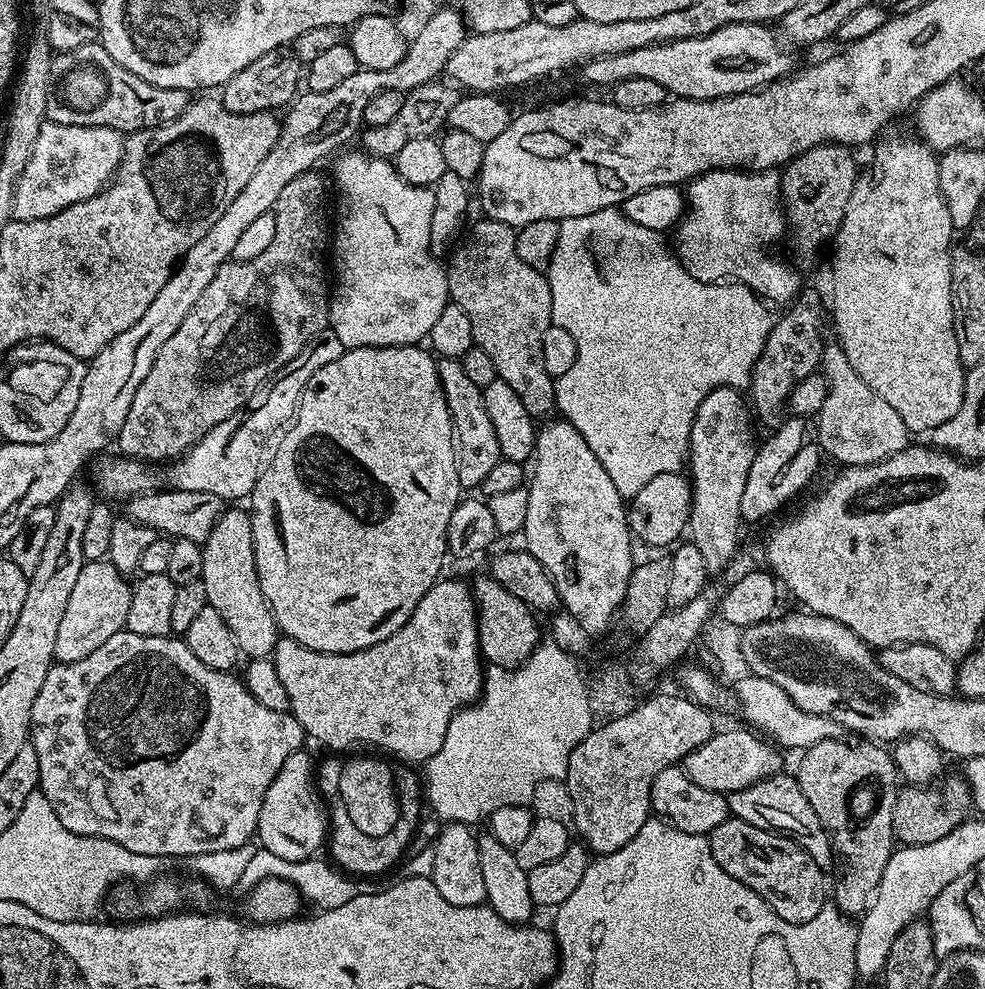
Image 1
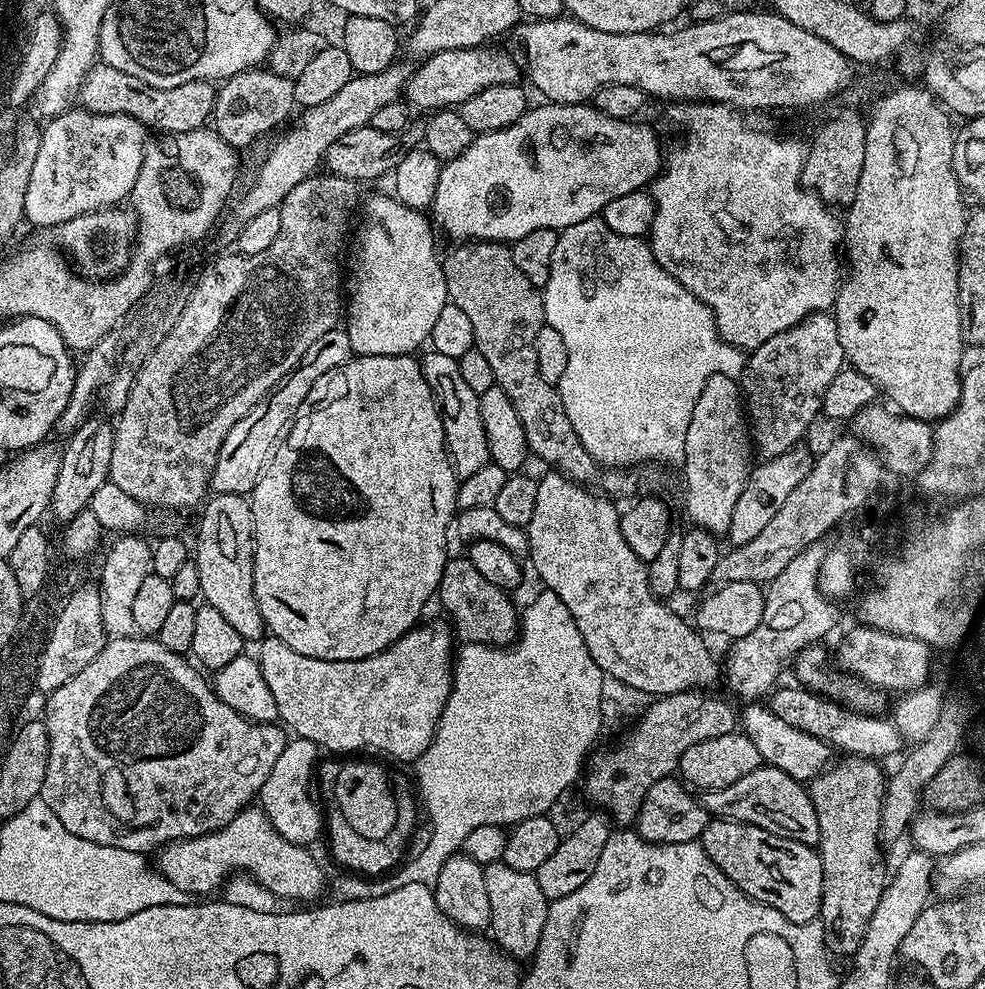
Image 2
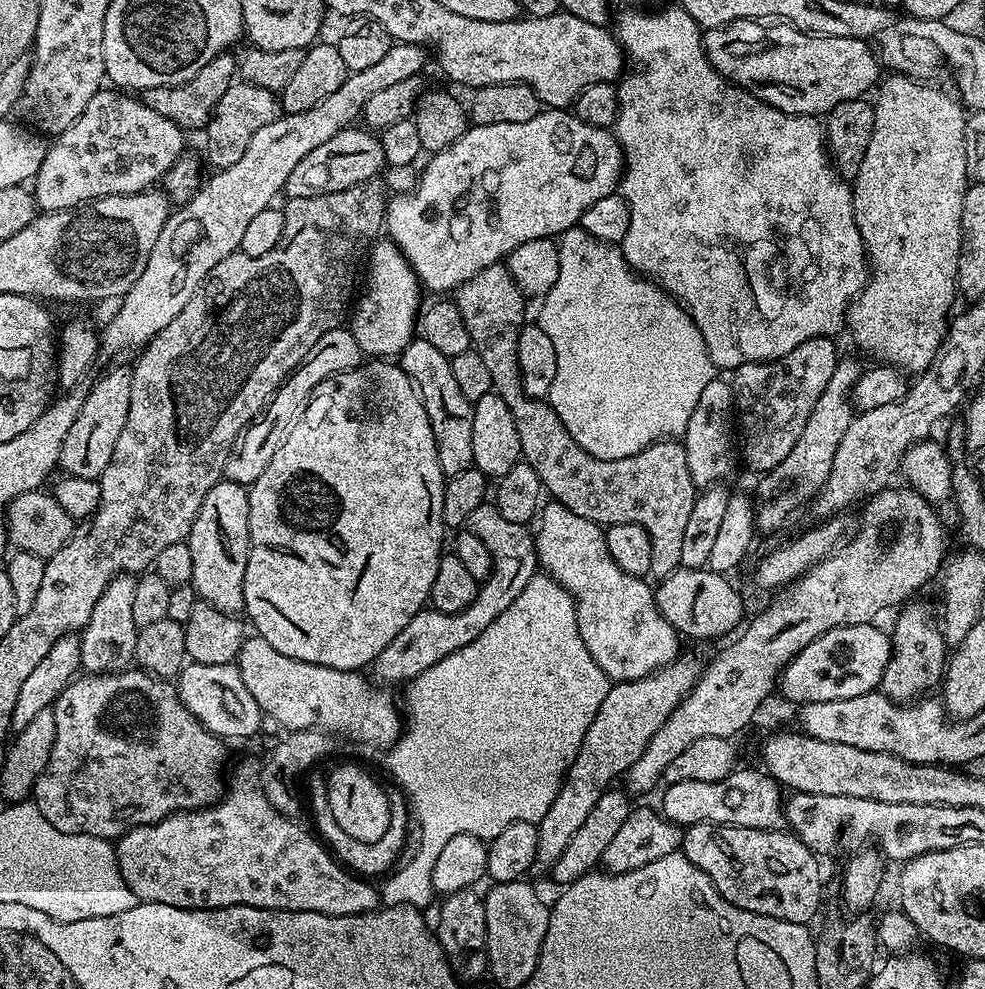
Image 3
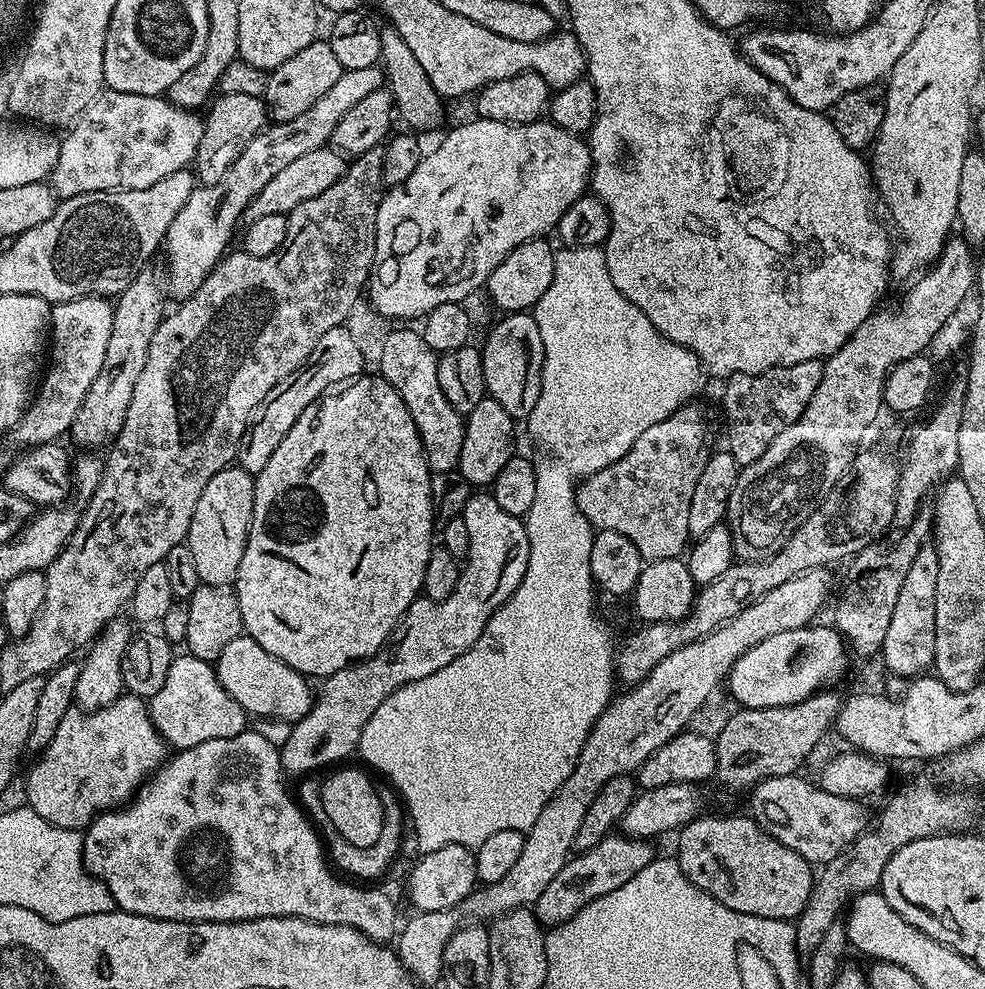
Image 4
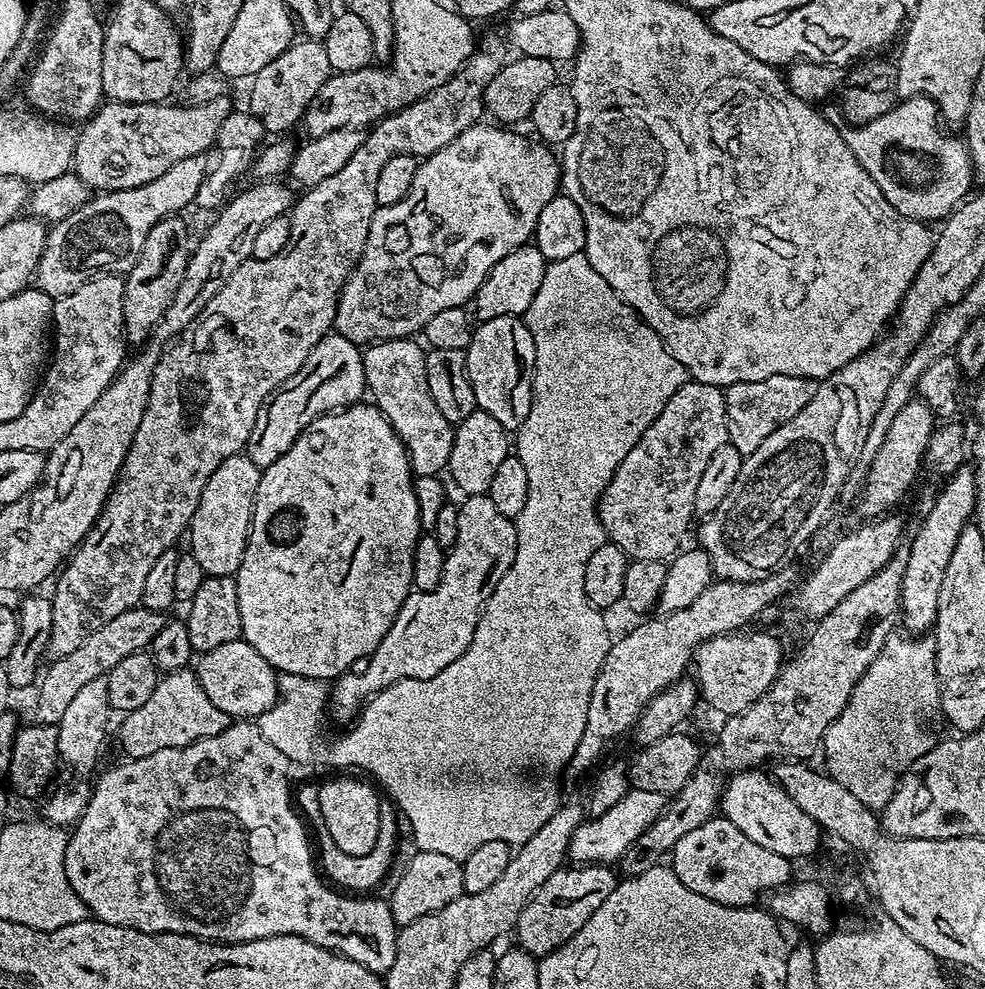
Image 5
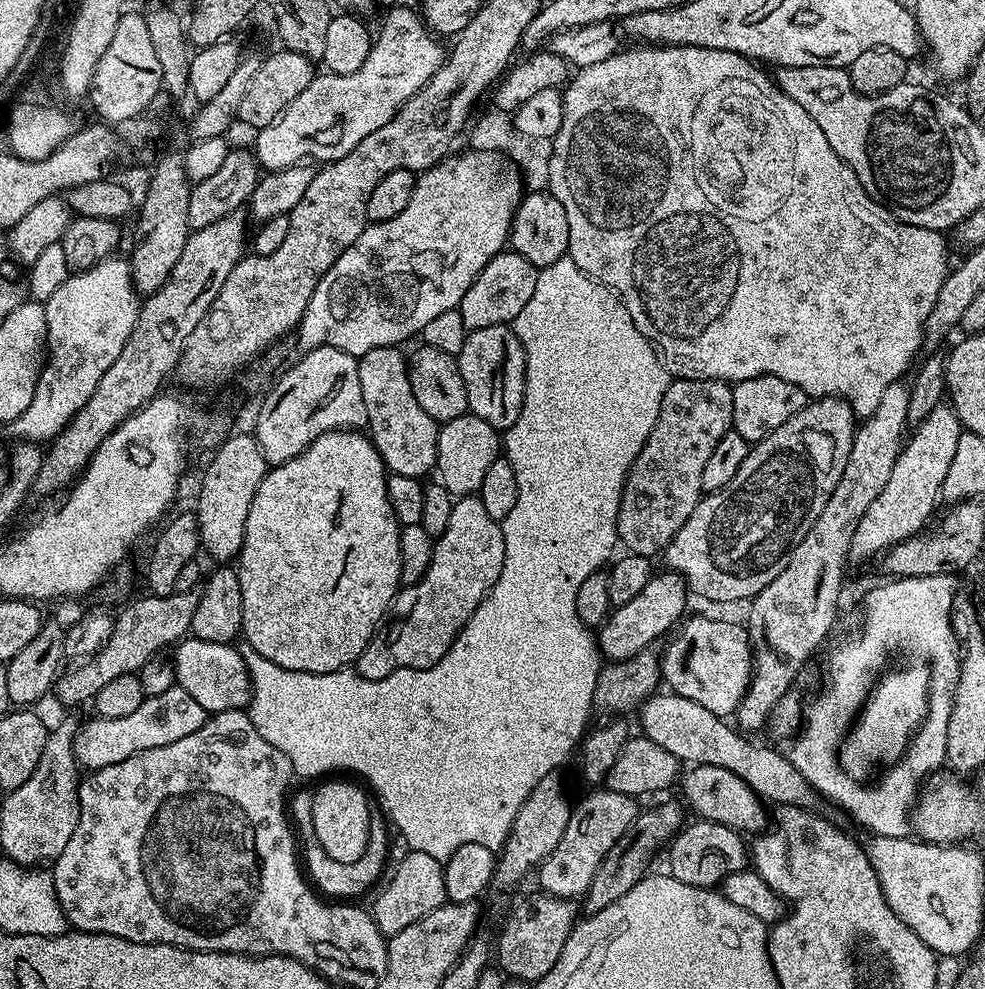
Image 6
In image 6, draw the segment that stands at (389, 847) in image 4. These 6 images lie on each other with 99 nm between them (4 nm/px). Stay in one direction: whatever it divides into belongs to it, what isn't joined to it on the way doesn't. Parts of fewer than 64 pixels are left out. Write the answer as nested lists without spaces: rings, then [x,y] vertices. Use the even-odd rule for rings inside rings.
[[[308,790],[294,792],[290,796],[290,820],[294,825],[295,835],[302,845],[302,864],[306,869],[307,879],[328,898],[356,898],[352,896],[362,895],[372,883],[377,883],[384,873],[390,839],[390,828],[385,817],[373,814],[370,818],[370,838],[366,846],[366,854],[362,854],[362,858],[358,858],[358,862],[350,862],[349,864],[334,862],[334,858],[330,858],[330,854],[326,854],[326,850],[322,850],[322,842],[318,842],[318,834],[314,834],[312,792]]]

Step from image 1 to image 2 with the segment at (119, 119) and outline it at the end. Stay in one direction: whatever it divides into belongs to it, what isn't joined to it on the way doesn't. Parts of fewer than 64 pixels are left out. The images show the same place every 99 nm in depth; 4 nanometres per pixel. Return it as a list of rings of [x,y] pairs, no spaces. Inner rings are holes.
[[[97,62],[86,74],[78,100],[85,112],[126,114],[153,133],[182,134],[186,130],[203,128],[213,119],[217,89],[210,80],[182,82],[182,86],[173,88],[155,88],[130,74],[122,74],[122,70],[114,70],[114,66]]]

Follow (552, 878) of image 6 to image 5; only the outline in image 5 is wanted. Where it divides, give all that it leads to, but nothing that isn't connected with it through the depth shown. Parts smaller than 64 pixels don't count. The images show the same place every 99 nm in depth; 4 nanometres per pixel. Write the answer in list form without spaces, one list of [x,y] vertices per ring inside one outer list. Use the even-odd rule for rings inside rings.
[[[632,788],[606,814],[586,818],[574,830],[574,838],[570,838],[567,859],[582,864],[615,865],[620,857],[630,850],[630,846],[650,825],[664,812],[668,806],[669,797],[663,792],[654,790],[638,790]]]

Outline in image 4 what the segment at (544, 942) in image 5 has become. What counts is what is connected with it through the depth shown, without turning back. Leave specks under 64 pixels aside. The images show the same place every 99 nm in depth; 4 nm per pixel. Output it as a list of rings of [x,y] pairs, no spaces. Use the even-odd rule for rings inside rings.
[[[609,834],[601,844],[594,846],[589,852],[573,855],[558,870],[558,875],[550,881],[550,886],[542,890],[534,905],[536,917],[541,925],[555,926],[564,924],[578,910],[582,910],[590,902],[602,898],[602,894],[610,894],[610,890],[618,890],[618,886],[626,886],[638,870],[650,866],[654,852],[647,839],[631,834]]]

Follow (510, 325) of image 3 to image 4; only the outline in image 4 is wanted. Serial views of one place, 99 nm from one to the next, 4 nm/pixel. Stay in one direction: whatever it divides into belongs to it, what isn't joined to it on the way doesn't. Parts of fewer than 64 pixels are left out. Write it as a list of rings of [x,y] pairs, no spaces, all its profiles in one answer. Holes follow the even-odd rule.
[[[689,402],[672,414],[670,418],[664,418],[662,422],[654,422],[654,426],[650,426],[650,430],[646,430],[646,434],[642,434],[642,438],[638,438],[638,442],[634,442],[634,446],[630,446],[630,450],[625,456],[618,458],[616,464],[606,466],[602,470],[598,470],[592,476],[585,476],[576,489],[578,510],[582,510],[582,514],[588,519],[589,525],[591,525],[593,529],[613,528],[618,534],[626,534],[626,538],[630,538],[630,542],[634,542],[634,546],[638,546],[638,550],[644,555],[645,561],[651,562],[653,560],[677,558],[690,544],[688,534],[688,527],[690,526],[690,502],[694,499],[694,486],[698,486],[698,478],[702,478],[702,470],[706,466],[709,455],[708,424],[704,421],[704,412],[696,405],[696,402]]]

